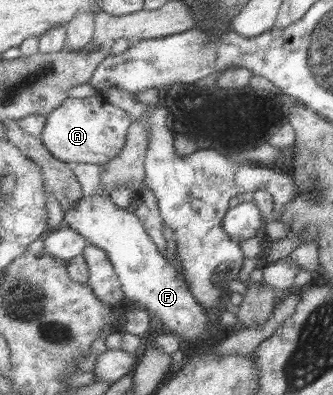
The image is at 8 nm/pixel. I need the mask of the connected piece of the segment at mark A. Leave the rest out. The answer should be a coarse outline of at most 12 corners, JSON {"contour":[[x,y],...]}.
{"contour":[[101,92],[70,96],[41,138],[63,162],[103,166],[133,122]]}

